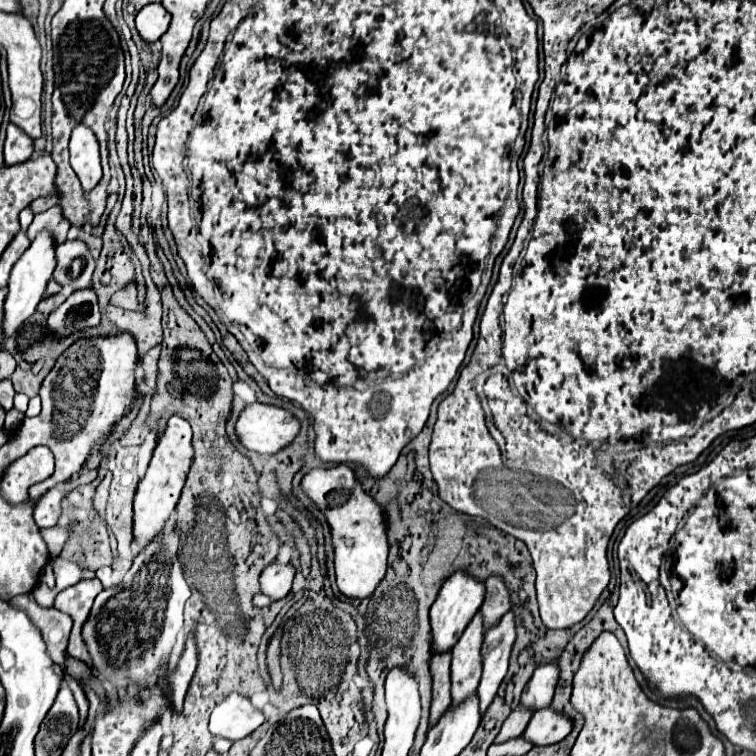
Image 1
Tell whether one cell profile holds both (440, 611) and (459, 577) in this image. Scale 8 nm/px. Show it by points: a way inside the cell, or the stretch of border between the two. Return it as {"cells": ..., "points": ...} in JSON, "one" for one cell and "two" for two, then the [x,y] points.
{"cells":"one","points":[[455,596]]}

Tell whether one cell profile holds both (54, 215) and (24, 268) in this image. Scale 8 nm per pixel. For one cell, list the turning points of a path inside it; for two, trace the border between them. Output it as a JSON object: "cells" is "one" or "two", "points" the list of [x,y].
{"cells":"two","points":[[30,242],[33,242],[35,240],[35,237],[37,237],[39,233],[46,231],[54,237],[54,242],[56,246]]}

